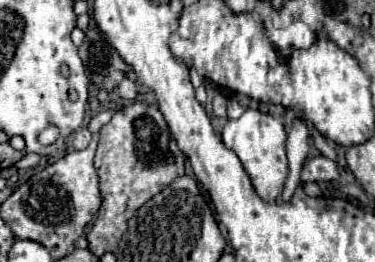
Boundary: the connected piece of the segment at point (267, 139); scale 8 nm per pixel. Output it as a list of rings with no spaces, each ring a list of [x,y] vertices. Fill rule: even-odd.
[[[245,110],[241,118],[227,120],[227,124],[223,126],[221,138],[225,146],[231,148],[243,162],[243,168],[249,174],[259,198],[267,202],[275,202],[283,192],[283,184],[289,172],[287,156],[285,156],[287,134],[281,120],[269,114],[261,114],[257,110]]]

